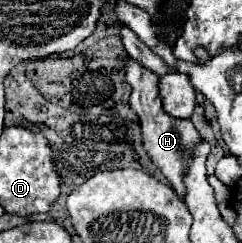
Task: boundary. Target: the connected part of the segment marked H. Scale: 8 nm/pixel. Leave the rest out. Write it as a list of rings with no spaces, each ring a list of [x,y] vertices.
[[[128,58],[124,64],[124,80],[132,86],[130,94],[130,106],[138,114],[138,122],[142,126],[142,140],[144,140],[144,150],[152,158],[152,162],[162,170],[162,174],[172,182],[172,188],[184,196],[186,188],[182,182],[182,172],[184,172],[184,162],[188,158],[188,150],[194,142],[198,142],[200,134],[194,130],[190,120],[176,120],[170,118],[162,110],[162,102],[158,96],[158,74],[150,74],[140,62],[134,62],[134,58]]]

